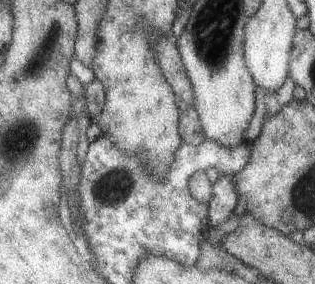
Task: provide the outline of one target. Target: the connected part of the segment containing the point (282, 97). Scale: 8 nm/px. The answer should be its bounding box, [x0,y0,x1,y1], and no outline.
[244,76,293,144]

